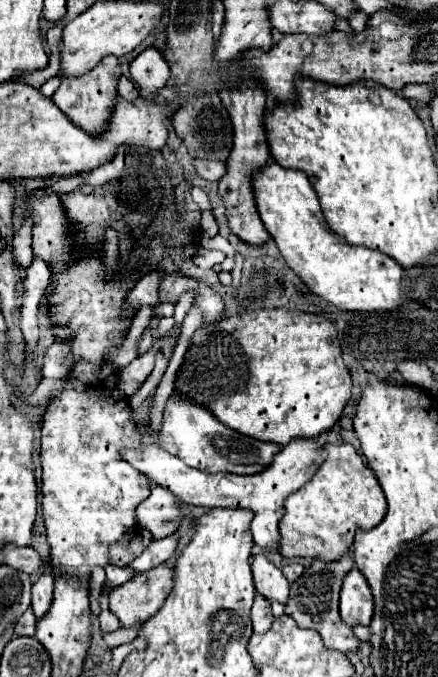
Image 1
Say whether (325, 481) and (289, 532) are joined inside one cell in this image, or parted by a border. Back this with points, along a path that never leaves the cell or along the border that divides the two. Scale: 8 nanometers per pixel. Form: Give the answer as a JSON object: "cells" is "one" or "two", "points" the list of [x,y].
{"cells":"one","points":[[301,509],[298,521],[287,529]]}

